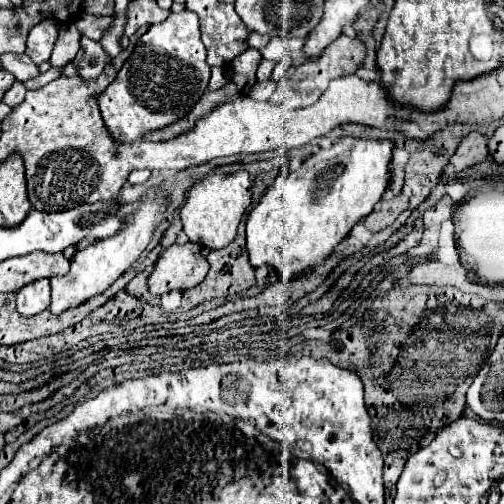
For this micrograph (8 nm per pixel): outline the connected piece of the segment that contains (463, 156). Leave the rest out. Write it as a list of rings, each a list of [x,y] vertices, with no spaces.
[[[469,133],[469,137],[465,137],[459,145],[459,149],[453,153],[451,161],[449,161],[449,171],[465,171],[475,167],[477,163],[485,161],[489,157],[489,149],[487,149],[487,139],[479,133]]]

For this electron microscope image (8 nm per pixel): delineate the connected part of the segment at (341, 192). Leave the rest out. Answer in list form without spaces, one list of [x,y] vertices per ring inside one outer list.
[[[343,137],[331,149],[325,149],[319,155],[311,155],[309,159],[305,159],[295,173],[273,179],[271,187],[267,189],[259,205],[247,217],[245,245],[249,253],[249,265],[255,269],[261,265],[269,265],[277,273],[281,273],[285,283],[313,273],[315,267],[321,265],[335,251],[335,247],[349,235],[355,223],[359,223],[373,211],[375,203],[385,193],[391,179],[389,177],[391,151],[393,151],[391,141],[375,143],[371,139]]]

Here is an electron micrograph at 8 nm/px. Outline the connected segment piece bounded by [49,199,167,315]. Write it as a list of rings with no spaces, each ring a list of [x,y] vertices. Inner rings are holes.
[[[153,199],[145,205],[141,205],[137,211],[133,211],[129,223],[125,223],[123,229],[117,231],[113,237],[101,239],[101,241],[89,245],[87,249],[77,251],[77,255],[71,259],[71,271],[67,275],[51,279],[51,307],[49,307],[51,313],[57,315],[57,313],[63,313],[65,309],[73,309],[73,307],[85,303],[87,299],[109,289],[145,251],[145,247],[149,245],[149,241],[153,237],[157,223],[163,219],[165,209],[167,209],[165,199]]]

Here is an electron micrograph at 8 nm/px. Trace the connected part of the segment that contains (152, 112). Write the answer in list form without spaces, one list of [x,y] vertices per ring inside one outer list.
[[[183,9],[181,13],[171,13],[163,23],[151,25],[115,81],[97,97],[103,123],[113,141],[133,143],[145,133],[185,117],[207,89],[211,67],[205,57],[199,17],[193,11]]]

